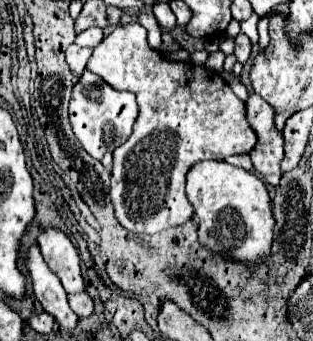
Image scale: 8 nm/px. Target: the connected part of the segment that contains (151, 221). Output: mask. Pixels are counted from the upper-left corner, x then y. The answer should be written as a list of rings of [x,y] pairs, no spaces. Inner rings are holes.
[[[140,23],[118,25],[104,35],[88,61],[92,73],[100,75],[118,91],[132,91],[138,101],[138,117],[134,131],[126,143],[114,149],[110,199],[114,203],[116,219],[132,233],[158,233],[162,229],[182,225],[192,215],[192,203],[186,197],[186,173],[202,159],[226,159],[234,153],[250,153],[256,145],[256,133],[248,123],[246,105],[240,101],[228,83],[202,65],[176,65],[162,59],[160,51],[154,51],[146,43],[146,29]]]

